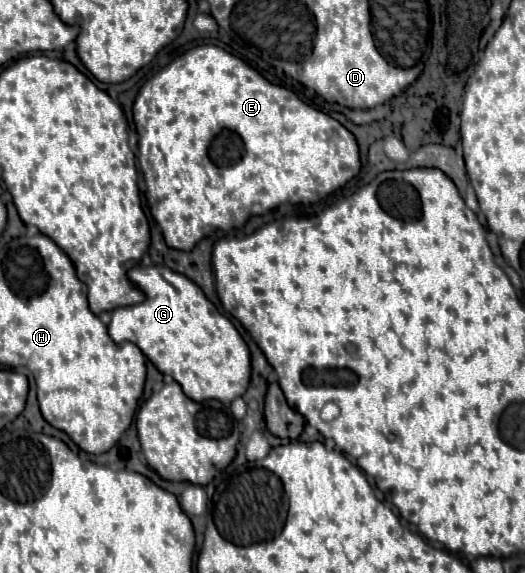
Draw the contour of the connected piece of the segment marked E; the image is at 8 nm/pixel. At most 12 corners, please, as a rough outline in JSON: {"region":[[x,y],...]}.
{"region":[[214,44],[134,122],[152,216],[192,250],[362,168],[338,120]]}

